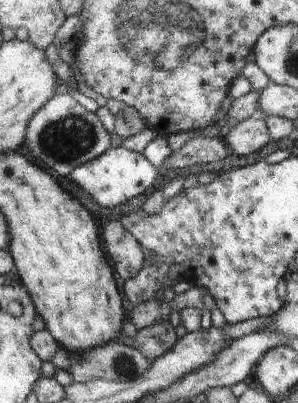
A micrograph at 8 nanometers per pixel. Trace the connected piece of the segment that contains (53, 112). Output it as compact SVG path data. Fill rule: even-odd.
M71 94L55 95L29 122L25 146L47 168L69 179L72 171L82 164L104 155L111 148L113 137L99 116L89 112Z

